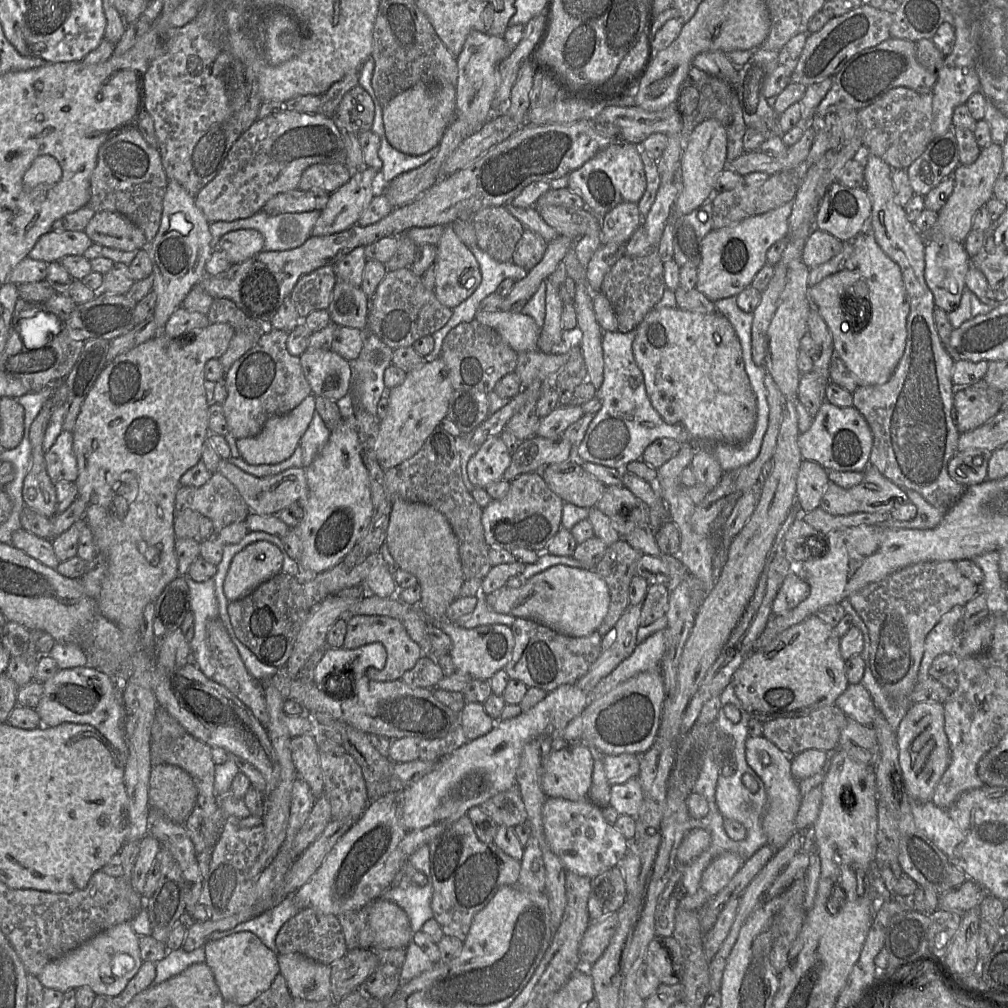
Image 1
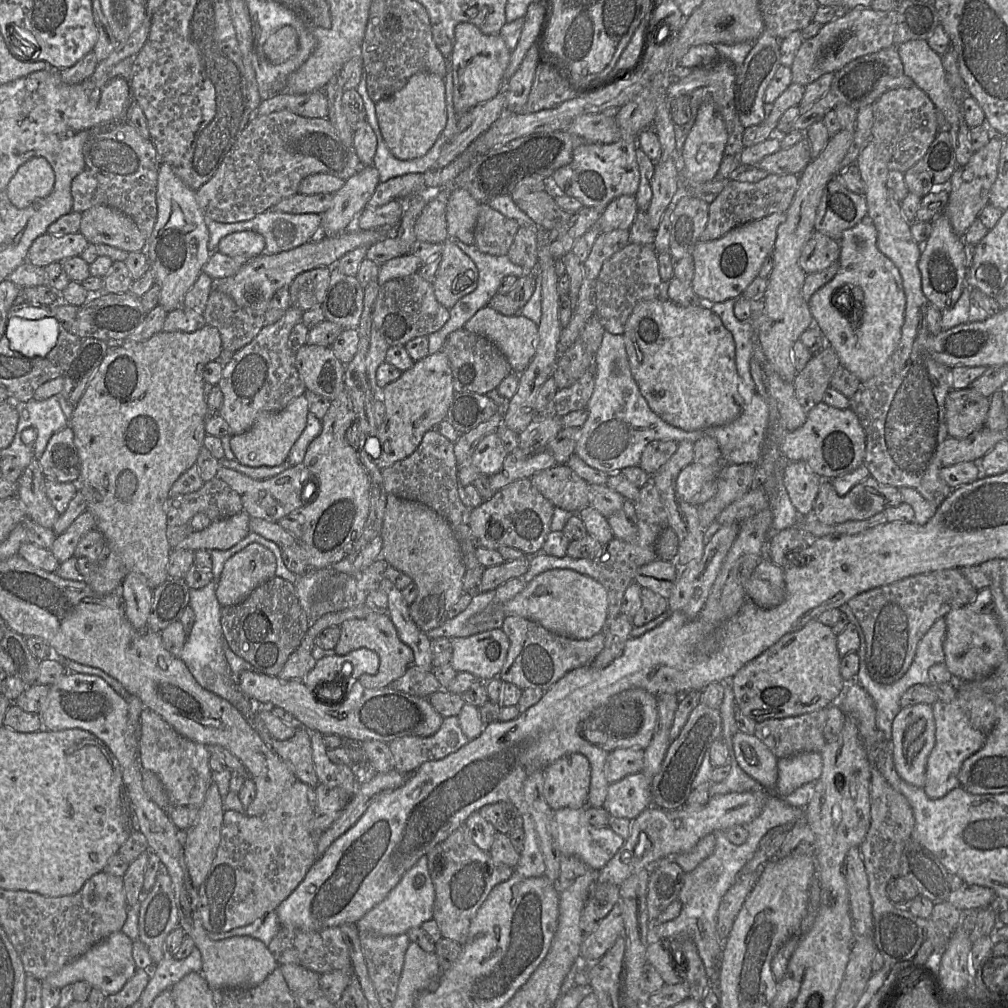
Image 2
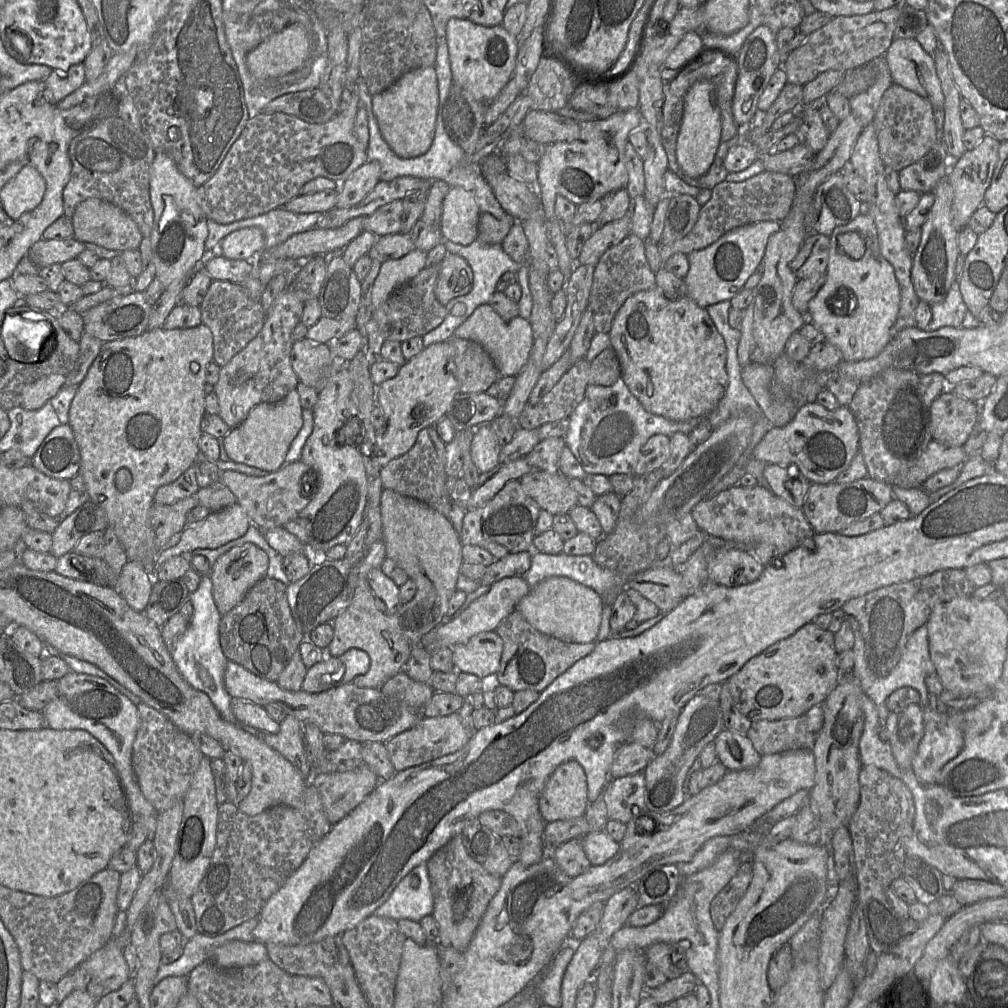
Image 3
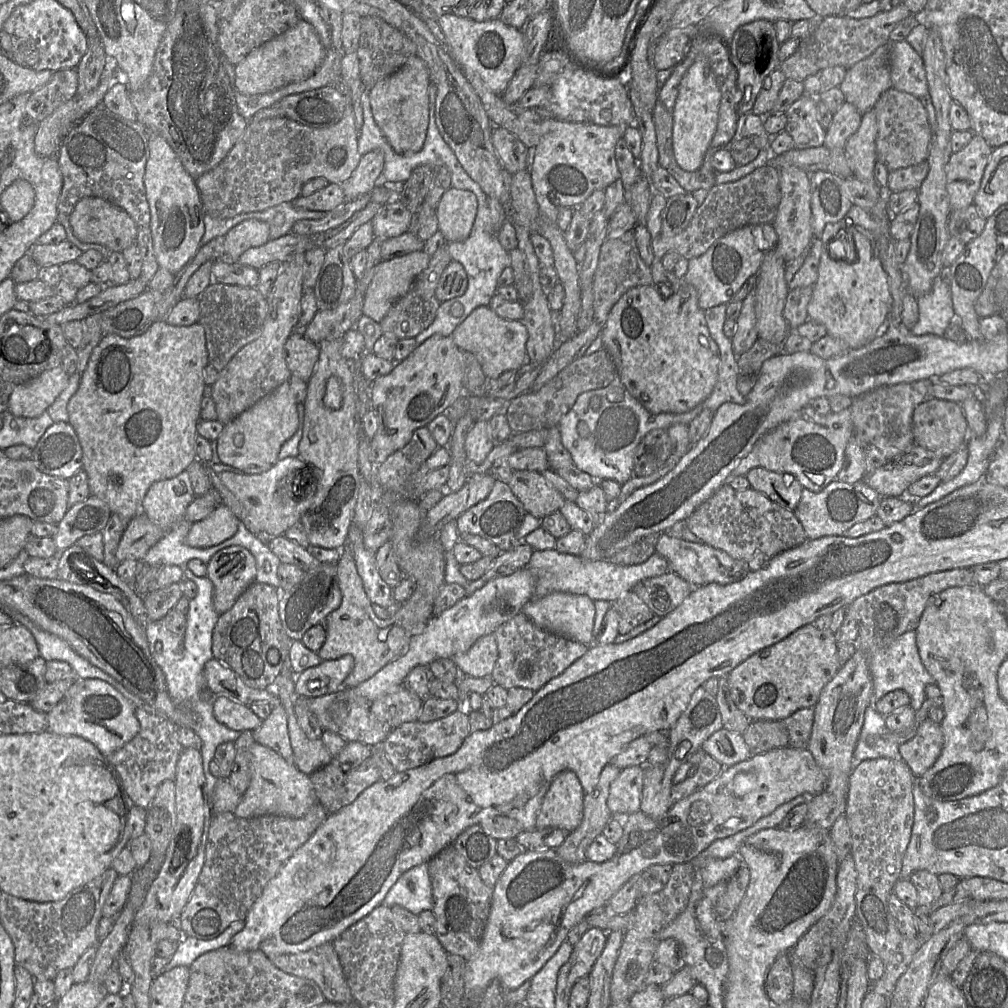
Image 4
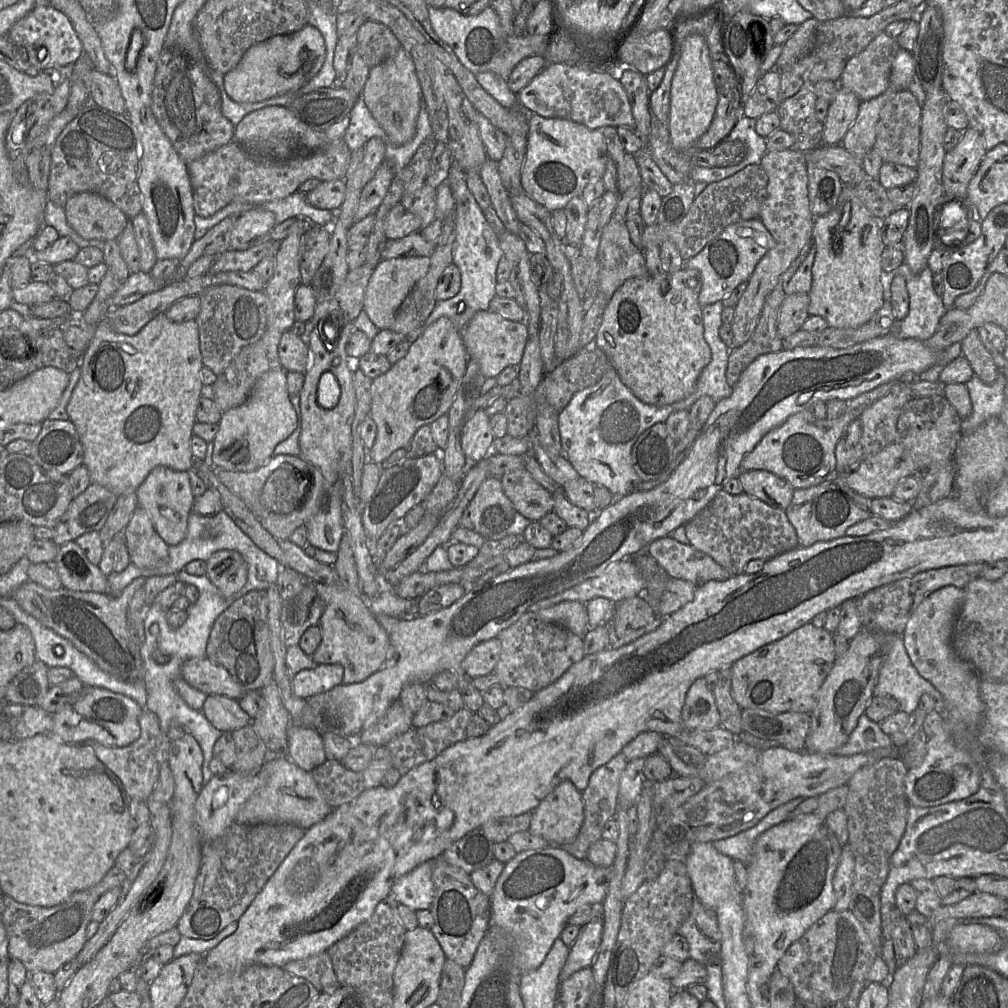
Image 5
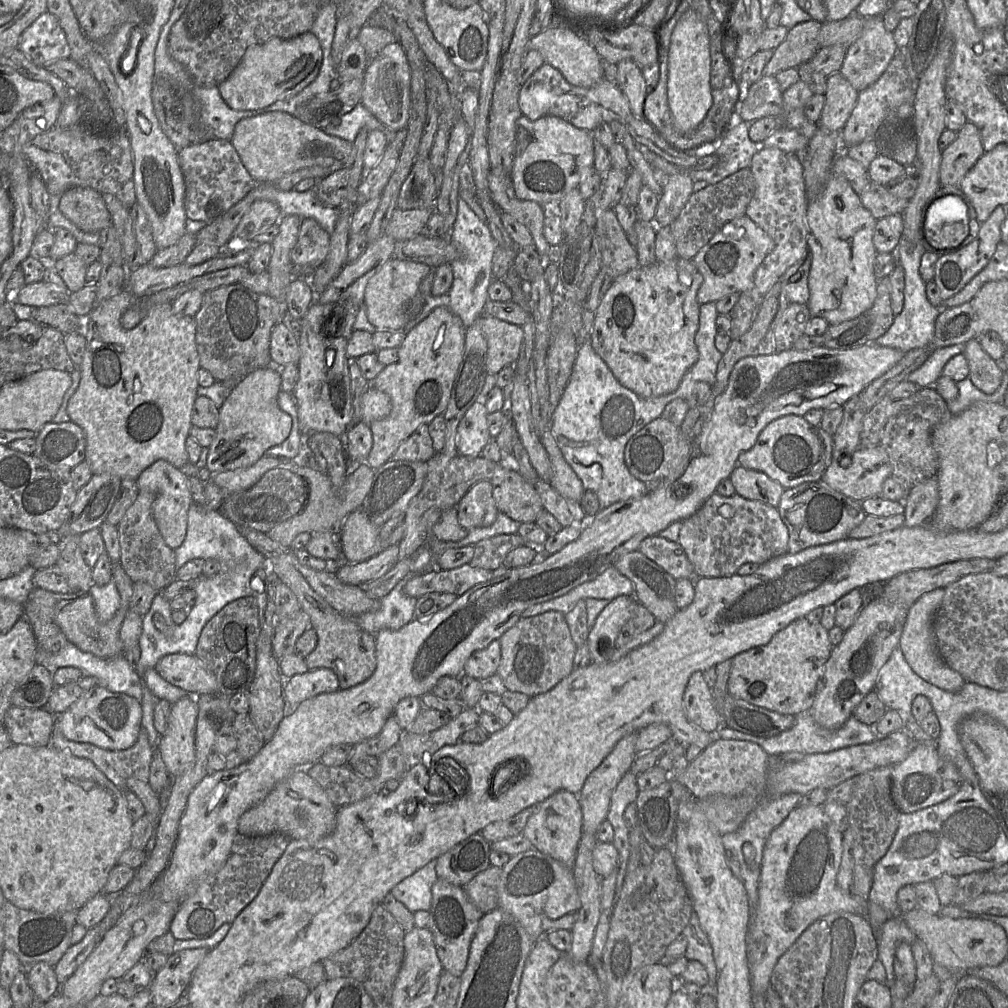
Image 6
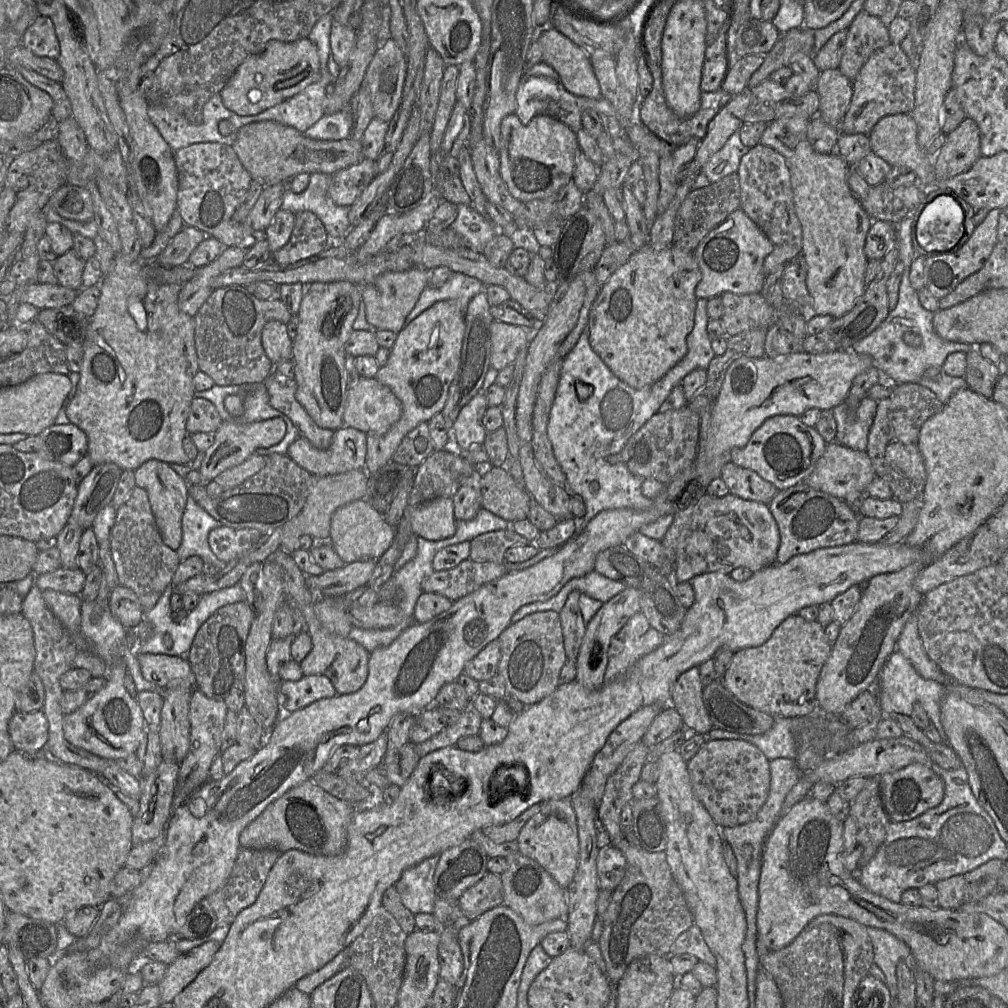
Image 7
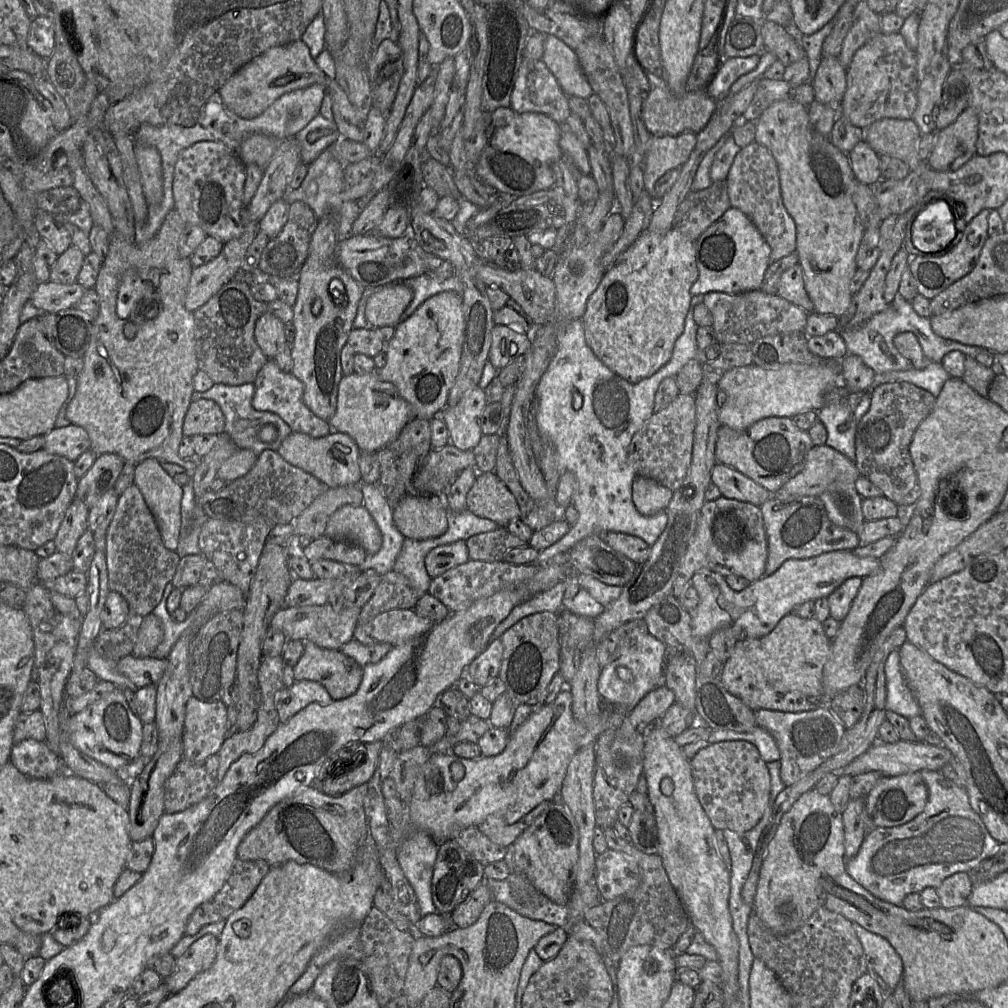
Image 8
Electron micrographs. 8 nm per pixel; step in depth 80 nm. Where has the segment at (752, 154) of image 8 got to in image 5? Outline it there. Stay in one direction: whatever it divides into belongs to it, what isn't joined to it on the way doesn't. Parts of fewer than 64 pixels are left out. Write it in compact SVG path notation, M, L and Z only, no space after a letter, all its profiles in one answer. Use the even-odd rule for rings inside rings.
M795 148L767 151L760 162L761 167L767 174L767 197L763 203L759 219L768 229L775 240L775 246L770 249L756 265L748 285L737 305L735 306L734 319L731 323L732 329L732 348L740 347L745 344L753 334L764 302L768 294L780 283L781 275L787 270L792 262L800 255L803 248L812 242L812 229L814 217L810 209L808 196L808 177L805 154Z

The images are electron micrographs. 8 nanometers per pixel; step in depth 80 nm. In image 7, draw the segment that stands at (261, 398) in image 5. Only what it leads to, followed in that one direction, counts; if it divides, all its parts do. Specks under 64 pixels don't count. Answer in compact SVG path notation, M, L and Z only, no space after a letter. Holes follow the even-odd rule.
M229 395L224 400L224 406L231 415L232 420L222 421L220 427L215 432L213 445L205 452L205 456L199 472L201 474L204 487L214 480L223 471L237 466L255 453L259 448L269 448L281 442L286 434L286 422L280 418L272 418L264 421L246 423L241 420L244 406L243 396Z

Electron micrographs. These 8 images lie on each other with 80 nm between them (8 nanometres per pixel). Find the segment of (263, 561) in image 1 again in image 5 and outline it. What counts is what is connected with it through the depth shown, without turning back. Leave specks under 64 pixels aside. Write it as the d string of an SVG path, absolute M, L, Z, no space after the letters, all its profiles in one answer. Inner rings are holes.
M224 549L214 552L206 565L206 576L226 599L237 594L247 581L248 566L237 551Z

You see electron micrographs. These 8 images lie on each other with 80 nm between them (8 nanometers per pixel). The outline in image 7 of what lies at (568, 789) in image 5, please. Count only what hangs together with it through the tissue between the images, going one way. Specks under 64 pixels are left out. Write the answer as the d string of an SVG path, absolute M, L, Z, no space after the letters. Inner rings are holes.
M569 798L543 803L540 811L522 827L516 841L519 853L538 862L559 886L568 888L575 874L579 854L577 819Z

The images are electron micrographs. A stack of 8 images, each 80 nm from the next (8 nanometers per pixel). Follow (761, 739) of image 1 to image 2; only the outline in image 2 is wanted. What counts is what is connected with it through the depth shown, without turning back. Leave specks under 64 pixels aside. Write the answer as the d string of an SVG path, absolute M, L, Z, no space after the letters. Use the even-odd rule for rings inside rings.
M738 732L733 736L735 759L742 770L757 780L766 790L774 791L778 780L778 758L755 735ZM747 743L756 752L754 759L743 754L740 744Z

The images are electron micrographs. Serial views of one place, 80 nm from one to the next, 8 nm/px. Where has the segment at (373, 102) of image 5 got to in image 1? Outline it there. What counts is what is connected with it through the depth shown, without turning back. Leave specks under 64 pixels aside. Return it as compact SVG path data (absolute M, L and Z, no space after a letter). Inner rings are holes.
M418 82L383 106L385 135L390 145L409 155L422 155L437 146L456 117L456 89L449 84L430 86Z

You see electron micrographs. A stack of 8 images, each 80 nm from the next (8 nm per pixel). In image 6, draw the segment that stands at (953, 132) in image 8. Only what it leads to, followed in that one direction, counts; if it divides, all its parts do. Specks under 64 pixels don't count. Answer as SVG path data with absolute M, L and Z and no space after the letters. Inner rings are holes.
M971 122L957 131L955 140L941 152L941 186L957 188L959 183L985 153L979 129Z

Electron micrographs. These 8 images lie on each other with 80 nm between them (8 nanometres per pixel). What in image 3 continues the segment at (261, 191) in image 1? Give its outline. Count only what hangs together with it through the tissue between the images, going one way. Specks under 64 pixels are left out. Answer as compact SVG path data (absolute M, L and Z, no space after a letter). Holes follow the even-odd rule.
M347 83L346 88L351 90L352 100L348 104L341 101L336 115L326 123L307 123L283 112L261 112L250 118L215 174L198 187L198 198L207 219L219 224L229 224L261 215L284 206L289 200L301 194L303 185L314 178L326 177L341 184L364 164L368 160L366 149L358 142L354 129L359 104L356 83Z

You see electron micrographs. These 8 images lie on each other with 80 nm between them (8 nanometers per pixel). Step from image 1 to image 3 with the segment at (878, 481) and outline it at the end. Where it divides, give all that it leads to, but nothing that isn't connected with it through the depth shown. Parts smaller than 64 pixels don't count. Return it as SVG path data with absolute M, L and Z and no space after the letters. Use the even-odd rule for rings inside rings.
M868 477L840 484L811 484L802 511L816 534L838 533L841 529L879 513L893 500L892 485Z

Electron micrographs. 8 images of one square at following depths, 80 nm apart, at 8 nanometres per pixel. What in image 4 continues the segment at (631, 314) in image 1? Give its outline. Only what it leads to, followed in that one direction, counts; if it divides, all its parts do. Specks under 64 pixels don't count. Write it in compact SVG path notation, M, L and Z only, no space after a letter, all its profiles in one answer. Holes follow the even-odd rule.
M627 231L616 238L606 238L600 248L600 256L593 279L594 320L604 327L608 315L628 290L638 286L655 285L650 267L641 258L633 231Z

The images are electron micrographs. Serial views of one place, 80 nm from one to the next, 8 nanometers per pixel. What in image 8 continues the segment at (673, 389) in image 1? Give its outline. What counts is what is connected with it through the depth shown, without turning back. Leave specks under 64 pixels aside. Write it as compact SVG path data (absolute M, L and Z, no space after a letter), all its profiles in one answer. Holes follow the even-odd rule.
M674 227L665 234L657 234L644 231L636 241L620 256L615 265L606 271L599 283L597 289L591 294L587 300L586 310L581 321L585 331L585 341L589 348L611 370L620 375L625 380L631 383L637 383L645 378L655 374L663 367L670 359L673 353L673 348L678 337L683 333L685 318L690 309L692 295L690 288L698 278L698 268L695 257L695 241L690 240Z

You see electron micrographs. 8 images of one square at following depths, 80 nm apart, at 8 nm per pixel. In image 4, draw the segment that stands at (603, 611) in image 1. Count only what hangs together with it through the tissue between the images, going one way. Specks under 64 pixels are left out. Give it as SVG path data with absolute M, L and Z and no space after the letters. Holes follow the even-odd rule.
M554 592L540 598L533 598L522 608L525 614L536 626L578 641L592 645L593 626L595 620L595 604L586 595L576 595L565 592Z

